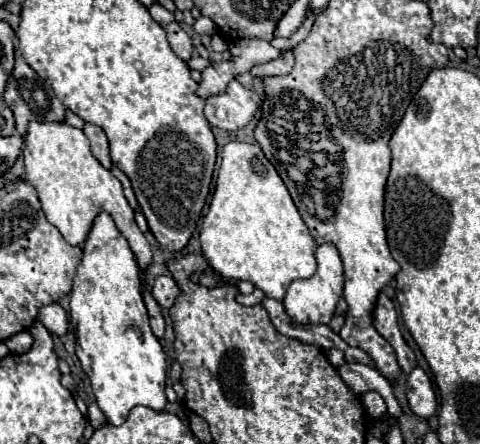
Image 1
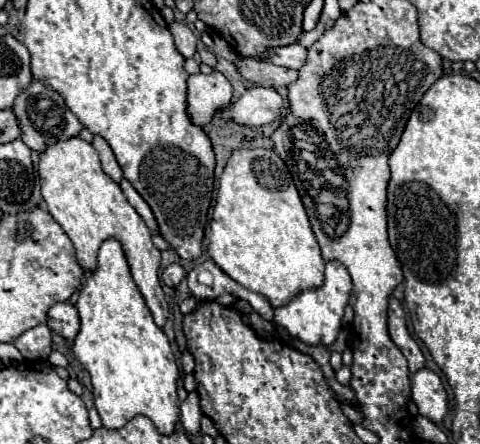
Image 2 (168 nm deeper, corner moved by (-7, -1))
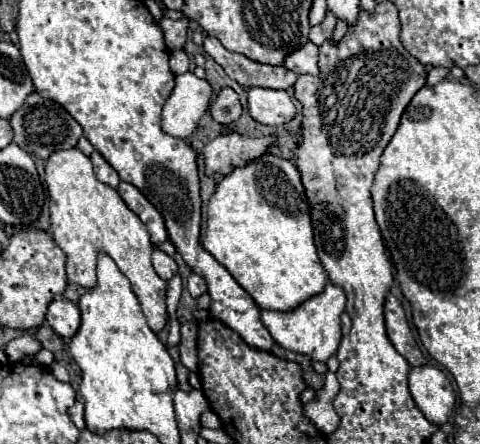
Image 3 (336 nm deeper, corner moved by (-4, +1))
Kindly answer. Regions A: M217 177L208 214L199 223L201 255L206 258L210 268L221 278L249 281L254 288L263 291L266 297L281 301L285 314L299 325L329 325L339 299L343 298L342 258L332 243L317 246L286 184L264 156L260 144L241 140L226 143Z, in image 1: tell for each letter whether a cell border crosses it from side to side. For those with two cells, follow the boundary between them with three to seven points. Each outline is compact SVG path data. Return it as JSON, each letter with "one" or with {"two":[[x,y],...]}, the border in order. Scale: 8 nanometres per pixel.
{"A":{"two":[[317,246],[314,253],[315,271],[305,278],[296,278],[284,291],[281,300]]}}

